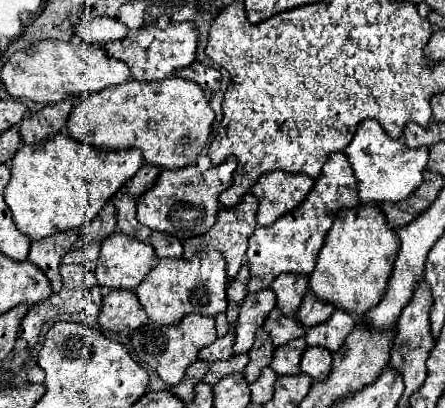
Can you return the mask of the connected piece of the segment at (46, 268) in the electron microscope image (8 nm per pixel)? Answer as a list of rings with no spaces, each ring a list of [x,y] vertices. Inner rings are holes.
[[[78,230],[68,232],[56,232],[52,236],[46,236],[44,240],[36,240],[30,246],[28,260],[34,262],[42,272],[48,276],[52,284],[52,292],[60,292],[62,288],[62,276],[60,276],[60,262],[66,252],[70,252],[72,244],[78,240]]]

